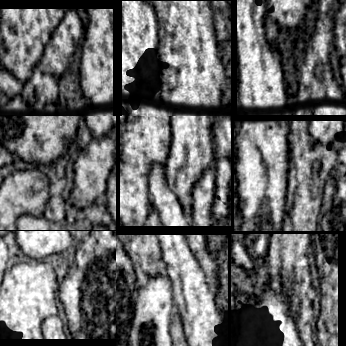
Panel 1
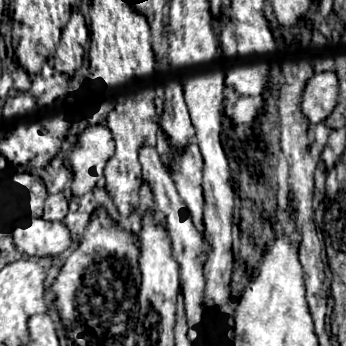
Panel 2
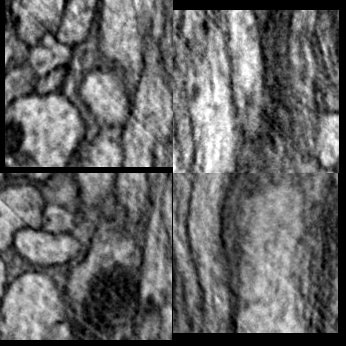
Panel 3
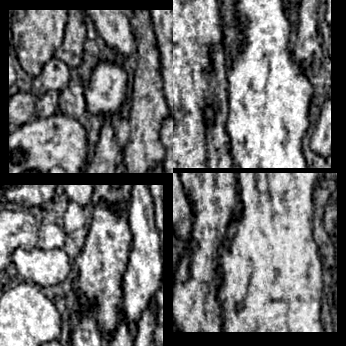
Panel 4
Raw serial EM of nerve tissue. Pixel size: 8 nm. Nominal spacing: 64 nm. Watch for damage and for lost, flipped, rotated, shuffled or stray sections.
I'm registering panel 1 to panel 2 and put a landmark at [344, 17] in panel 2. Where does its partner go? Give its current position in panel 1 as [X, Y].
[345, 4]

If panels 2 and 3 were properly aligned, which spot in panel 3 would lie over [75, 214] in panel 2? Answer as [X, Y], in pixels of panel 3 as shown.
[80, 227]

